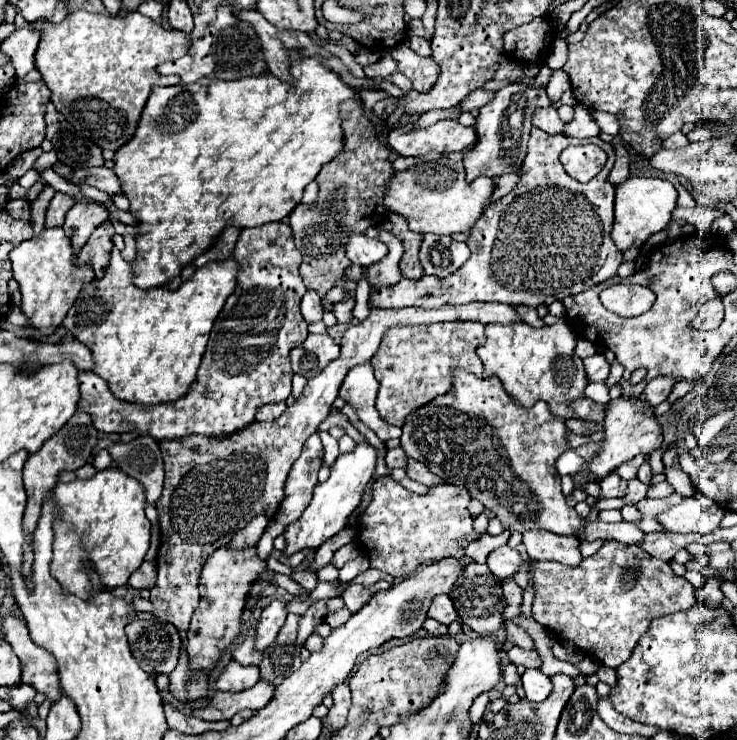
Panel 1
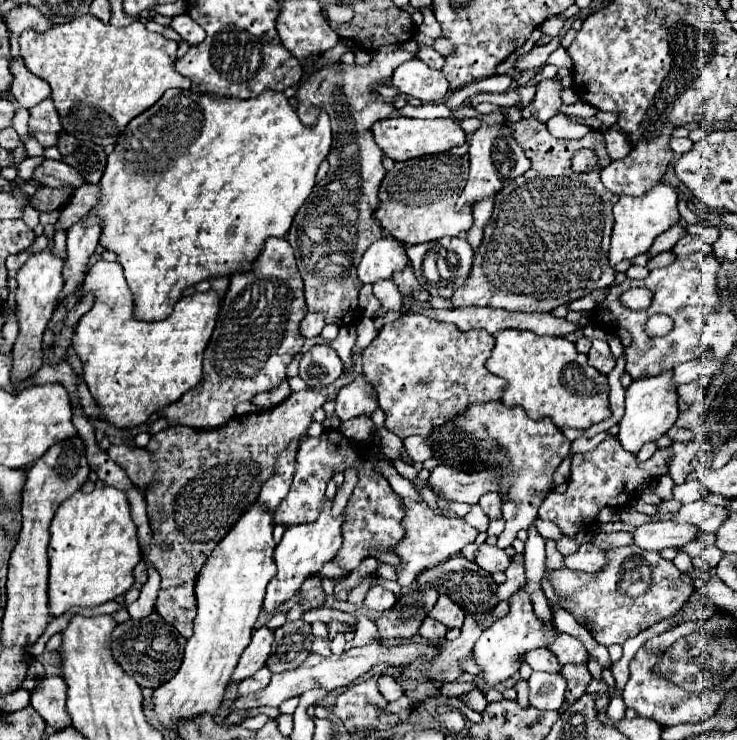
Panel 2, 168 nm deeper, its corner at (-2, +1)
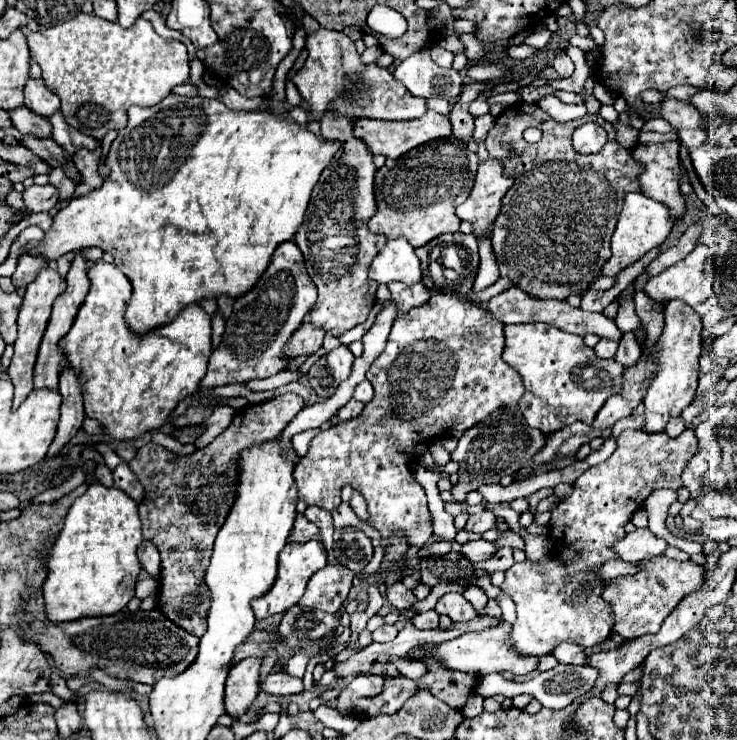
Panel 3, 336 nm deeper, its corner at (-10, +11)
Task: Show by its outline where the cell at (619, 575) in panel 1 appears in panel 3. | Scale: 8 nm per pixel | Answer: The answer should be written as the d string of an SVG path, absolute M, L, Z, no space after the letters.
M655 558L643 562L645 568L639 574L615 578L603 590L603 598L613 606L615 632L625 640L639 638L643 634L657 634L667 614L689 594L699 592L705 580L705 568L693 562L677 562L667 558Z

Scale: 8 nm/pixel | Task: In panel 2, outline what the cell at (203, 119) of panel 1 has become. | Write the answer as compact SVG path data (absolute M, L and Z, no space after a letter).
M167 90L159 102L155 102L151 108L147 108L143 114L131 120L127 124L125 132L119 136L119 142L115 144L115 150L109 154L107 168L101 178L101 202L89 212L85 218L87 224L101 224L103 234L99 244L107 246L117 254L117 262L125 270L127 284L135 296L135 316L141 320L163 320L171 314L175 302L181 298L183 288L193 286L205 278L211 276L223 276L223 274L235 274L239 268L245 268L247 262L251 262L261 250L263 242L269 236L285 236L287 230L291 228L291 222L301 208L301 204L307 200L315 186L315 174L321 166L321 162L327 158L331 150L331 124L329 116L325 110L321 110L317 124L315 126L305 126L295 108L289 104L289 98L281 92L275 90L263 90L261 94L241 100L235 96L211 96L211 94L201 94L201 92L191 92L191 90Z

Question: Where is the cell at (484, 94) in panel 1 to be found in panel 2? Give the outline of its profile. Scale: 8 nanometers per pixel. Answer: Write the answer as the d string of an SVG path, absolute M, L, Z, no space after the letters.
M531 84L531 86L515 86L513 90L519 94L519 102L517 102L517 106L525 108L525 106L533 100L535 90L537 90L537 84Z

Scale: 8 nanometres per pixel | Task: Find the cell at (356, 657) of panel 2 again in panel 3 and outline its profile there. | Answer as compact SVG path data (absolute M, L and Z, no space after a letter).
M501 622L495 628L483 632L469 632L455 640L441 642L431 650L431 656L443 662L451 670L463 670L473 674L491 674L491 672L513 672L513 674L529 674L539 666L539 656L517 656L515 648L511 648L511 640L507 640L507 632L511 632L511 624Z

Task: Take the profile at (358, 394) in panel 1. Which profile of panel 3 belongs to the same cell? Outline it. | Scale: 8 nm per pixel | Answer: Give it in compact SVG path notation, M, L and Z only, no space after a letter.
M351 398L343 408L339 408L339 412L337 412L337 418L339 420L331 420L329 424L341 424L341 422L347 422L347 420L351 420L351 418L355 418L355 416L359 416L361 414L361 410L363 410L363 402L359 402L359 400L355 400L355 398Z

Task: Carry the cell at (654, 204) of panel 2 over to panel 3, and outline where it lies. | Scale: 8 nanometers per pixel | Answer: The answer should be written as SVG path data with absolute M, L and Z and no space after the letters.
M641 192L627 194L621 216L617 220L617 230L613 234L613 240L611 240L613 254L607 260L607 264L603 266L603 276L617 276L623 268L637 262L643 254L647 254L649 250L653 250L657 246L661 246L665 242L665 238L669 236L671 228L673 228L673 220L669 216L667 206L663 206L657 200L651 200L651 198L643 196Z

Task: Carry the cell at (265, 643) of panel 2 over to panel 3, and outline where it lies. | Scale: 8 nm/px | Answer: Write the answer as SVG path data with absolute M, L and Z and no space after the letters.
M247 658L231 668L225 684L225 708L231 718L243 716L259 692L261 660Z

